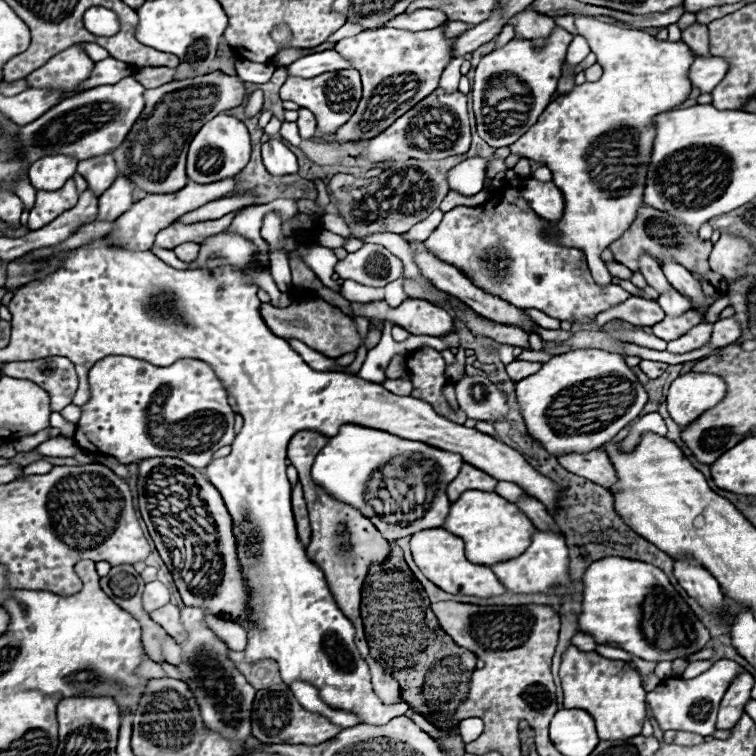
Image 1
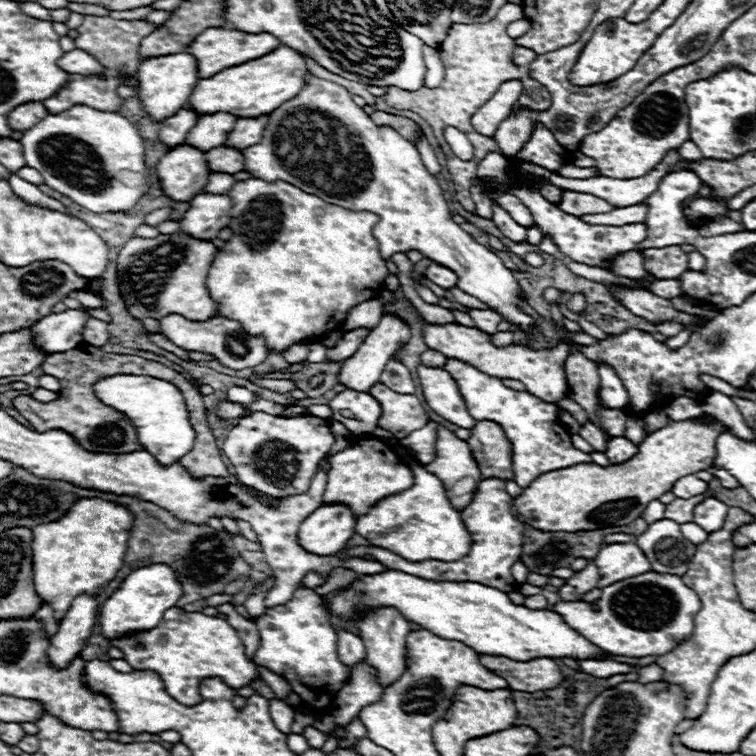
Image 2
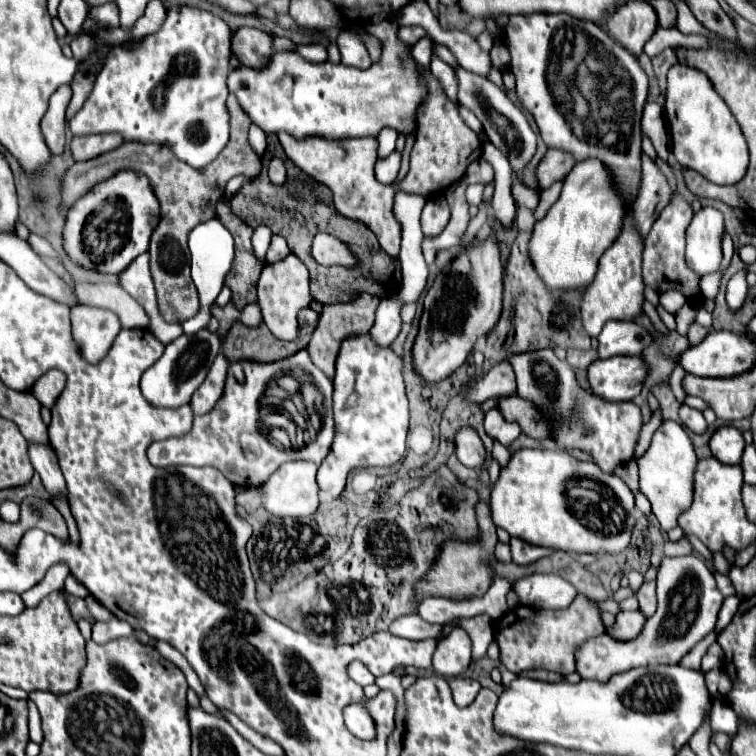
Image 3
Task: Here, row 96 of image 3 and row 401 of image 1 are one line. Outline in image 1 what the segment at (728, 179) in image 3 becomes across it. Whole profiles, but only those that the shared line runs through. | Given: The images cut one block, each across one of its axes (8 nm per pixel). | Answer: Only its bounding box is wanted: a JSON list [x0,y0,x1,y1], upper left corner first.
[666,372,726,428]

